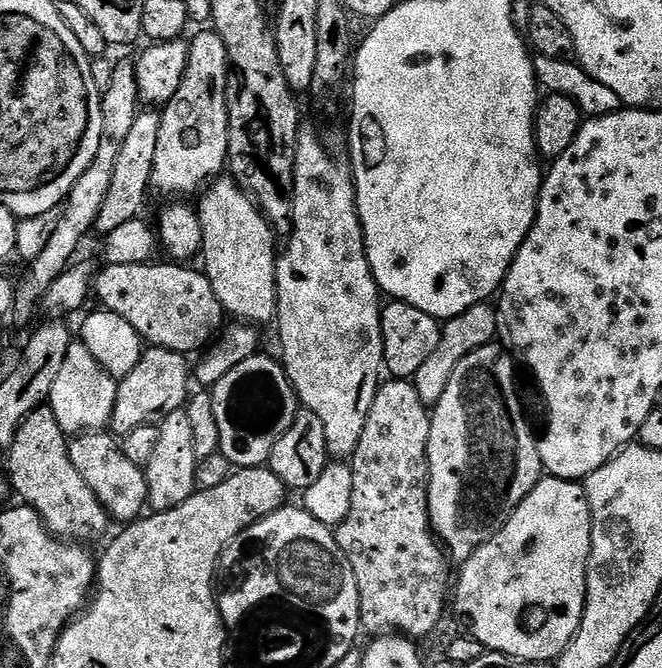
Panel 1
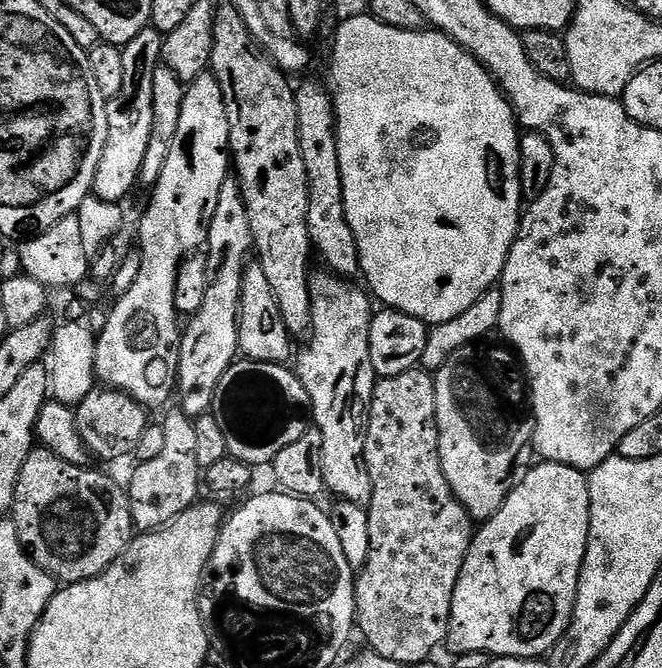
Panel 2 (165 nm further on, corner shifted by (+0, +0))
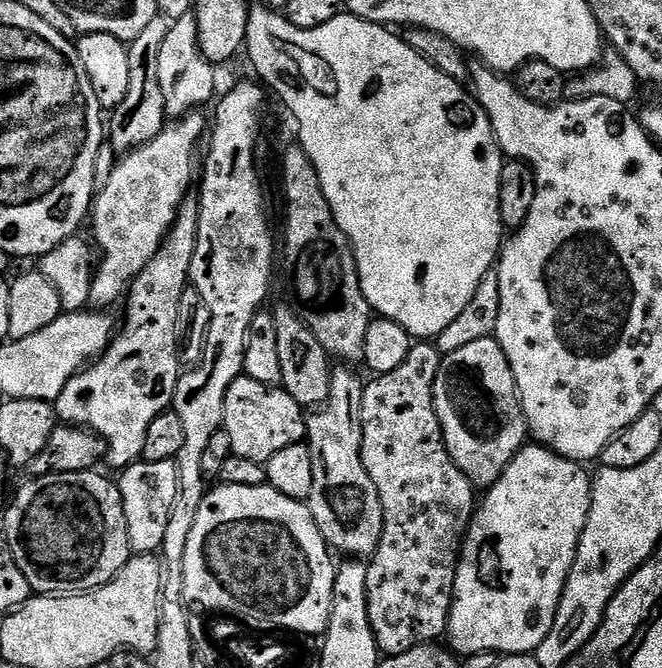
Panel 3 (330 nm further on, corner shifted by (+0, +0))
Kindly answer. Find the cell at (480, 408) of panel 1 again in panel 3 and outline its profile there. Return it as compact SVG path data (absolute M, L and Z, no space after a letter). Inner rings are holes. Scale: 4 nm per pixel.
M487 336L478 342L470 342L470 346L462 346L462 350L447 353L440 361L440 369L432 383L432 393L438 422L444 431L448 456L456 463L458 470L466 474L473 489L491 488L494 482L498 482L498 478L502 478L506 466L510 466L530 436L528 423L524 421L524 412L520 408L520 395L516 392L514 374L502 346L492 336Z

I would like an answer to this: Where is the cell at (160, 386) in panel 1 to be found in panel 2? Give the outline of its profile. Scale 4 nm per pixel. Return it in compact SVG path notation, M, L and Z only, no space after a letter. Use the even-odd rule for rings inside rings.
M97 387L81 404L75 405L78 434L84 440L89 453L100 460L120 460L123 456L131 457L136 450L138 438L142 438L142 430L150 422L149 413L143 404L130 398L125 392L117 392L115 388Z

